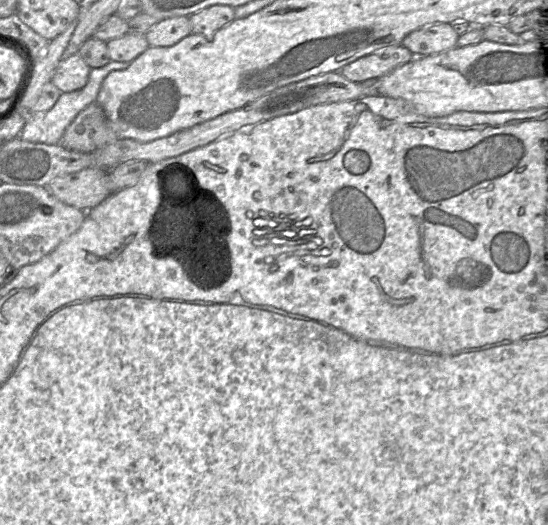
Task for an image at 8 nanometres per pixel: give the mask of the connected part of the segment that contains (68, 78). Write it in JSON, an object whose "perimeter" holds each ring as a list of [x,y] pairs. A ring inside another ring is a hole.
{"perimeter":[[[78,54],[62,60],[56,68],[51,82],[62,92],[82,89],[88,82],[91,68]]]}

